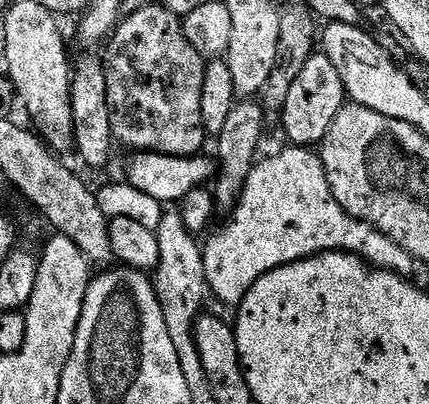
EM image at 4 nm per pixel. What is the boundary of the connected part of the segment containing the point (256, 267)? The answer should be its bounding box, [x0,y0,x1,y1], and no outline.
[203,146,411,306]

